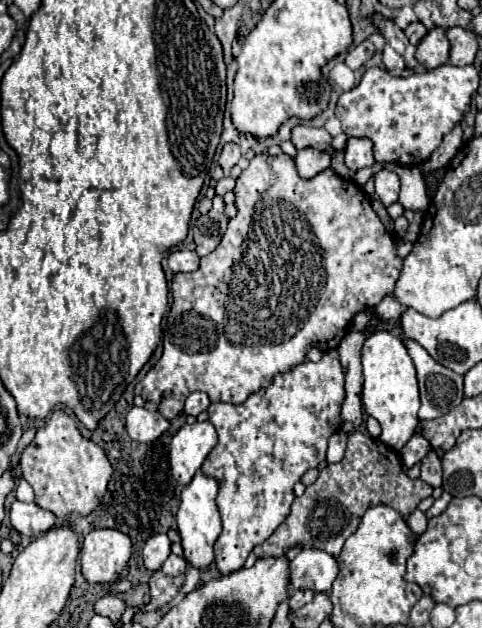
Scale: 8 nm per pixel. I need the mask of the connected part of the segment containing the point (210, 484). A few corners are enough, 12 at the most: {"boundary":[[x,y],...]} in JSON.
{"boundary":[[198,472],[176,512],[184,558],[206,570],[222,532],[218,482]]}

